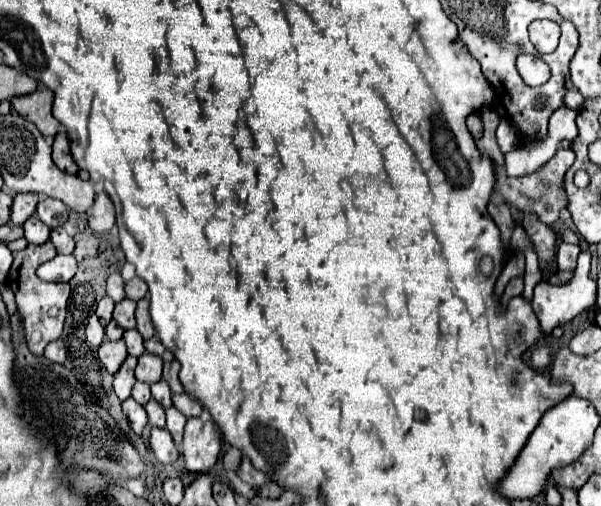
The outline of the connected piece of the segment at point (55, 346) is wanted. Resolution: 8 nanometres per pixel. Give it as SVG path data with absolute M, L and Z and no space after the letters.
M57 339L57 341L49 343L49 345L45 347L45 357L47 357L47 359L51 359L53 363L63 363L63 361L65 361L65 357L67 357L67 349L65 349L63 341L61 341L61 339Z

